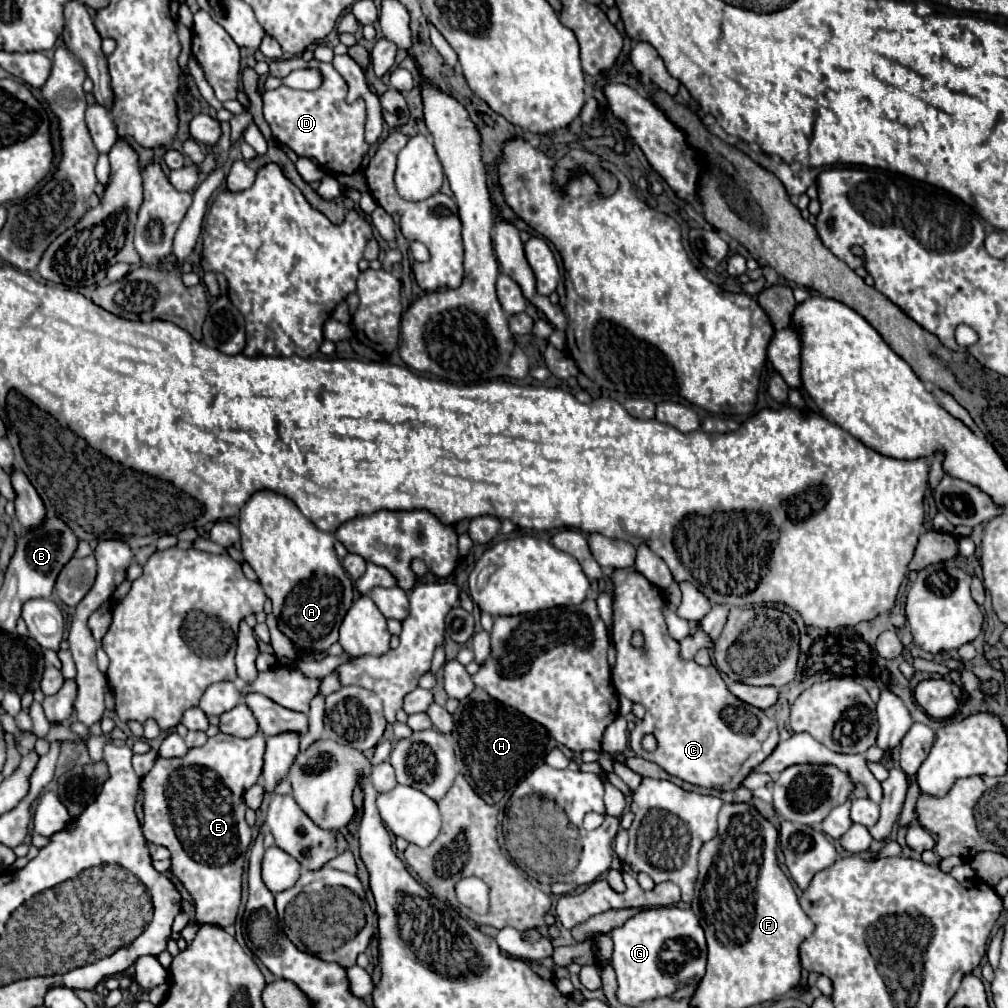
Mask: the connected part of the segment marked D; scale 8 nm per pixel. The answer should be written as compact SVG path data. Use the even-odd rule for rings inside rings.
M300 56L288 58L282 62L270 64L270 76L284 78L292 70L316 68L322 72L322 86L316 90L292 90L288 86L280 86L264 92L264 118L272 128L272 134L292 148L298 156L314 158L320 166L328 168L332 174L354 174L362 158L368 154L370 144L364 138L364 122L366 122L366 104L364 100L356 100L352 104L346 102L346 82L334 70L332 64L326 62L304 62Z

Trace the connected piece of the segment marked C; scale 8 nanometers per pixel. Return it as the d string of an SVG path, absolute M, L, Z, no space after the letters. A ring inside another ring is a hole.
M636 568L614 570L612 580L616 586L612 626L616 648L616 664L612 668L614 686L618 694L646 708L646 716L630 732L630 748L636 756L656 762L664 772L694 786L718 792L738 788L778 746L776 722L764 710L738 700L714 666L680 660L678 642L670 638L662 616L664 596ZM634 632L642 632L642 648L632 644ZM646 732L658 740L654 752L646 752L640 744Z

